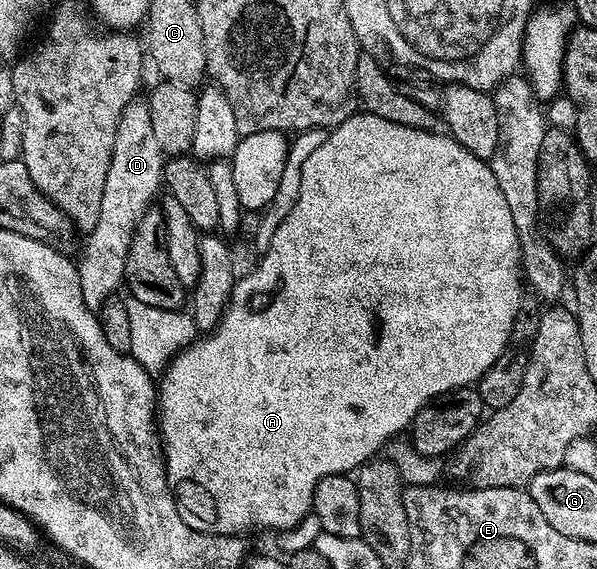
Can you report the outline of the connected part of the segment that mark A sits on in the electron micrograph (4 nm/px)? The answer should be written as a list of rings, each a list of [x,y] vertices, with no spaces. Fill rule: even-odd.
[[[357,112],[350,115],[342,124],[332,127],[328,139],[306,159],[306,164],[302,164],[298,200],[294,200],[294,208],[290,208],[286,220],[278,224],[278,232],[274,232],[270,244],[263,247],[261,254],[264,255],[261,256],[260,263],[245,278],[244,275],[237,277],[236,287],[232,290],[228,307],[225,308],[216,329],[197,337],[191,346],[180,351],[162,371],[162,377],[158,382],[158,433],[164,455],[164,472],[168,476],[170,487],[181,486],[184,489],[181,494],[180,492],[178,494],[180,516],[190,529],[197,530],[199,534],[240,536],[245,533],[243,530],[252,530],[255,526],[261,526],[264,530],[288,530],[291,526],[298,525],[304,517],[309,517],[314,488],[318,480],[335,474],[359,471],[365,462],[379,455],[376,453],[387,444],[388,438],[402,433],[403,430],[405,433],[411,427],[414,416],[423,406],[435,403],[437,399],[449,394],[451,390],[462,390],[479,383],[482,375],[499,363],[496,361],[503,356],[504,349],[508,346],[508,337],[512,334],[512,325],[515,324],[516,317],[520,314],[520,282],[522,286],[520,237],[514,228],[514,216],[510,216],[510,208],[506,208],[506,196],[502,196],[498,188],[498,180],[494,176],[491,165],[485,159],[474,156],[466,148],[459,146],[447,133],[406,128],[402,124],[390,124],[390,120],[382,120],[382,116]]]

